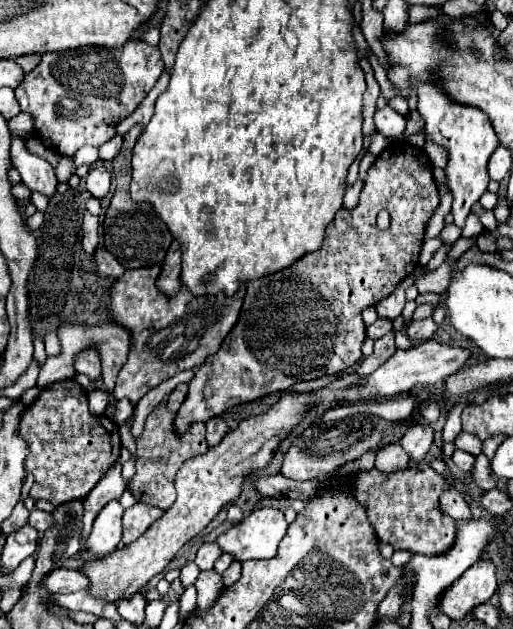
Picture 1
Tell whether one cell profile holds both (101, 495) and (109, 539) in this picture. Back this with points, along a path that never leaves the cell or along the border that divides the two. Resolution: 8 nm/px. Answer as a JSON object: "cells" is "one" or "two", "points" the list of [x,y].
{"cells":"two","points":[[86,551],[86,540],[90,535],[97,515],[103,510],[103,507],[107,506],[107,503],[119,500]]}

